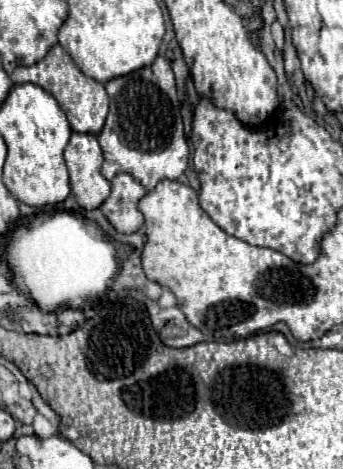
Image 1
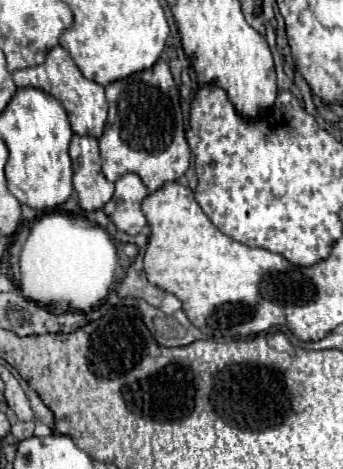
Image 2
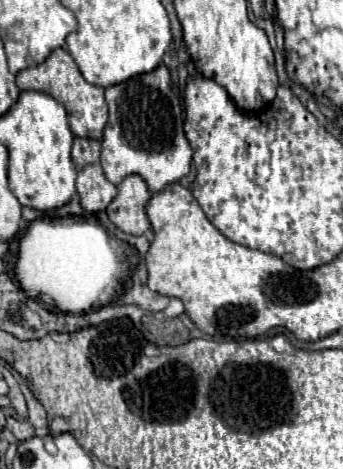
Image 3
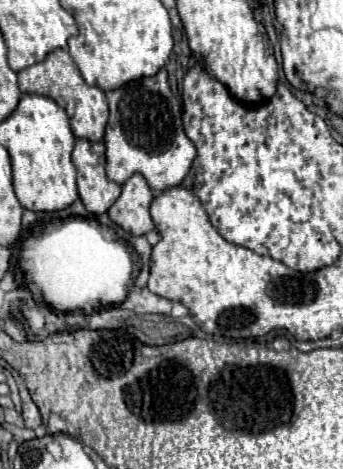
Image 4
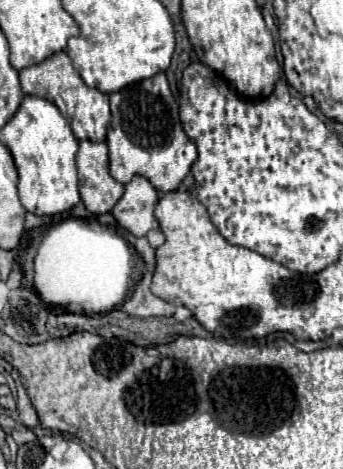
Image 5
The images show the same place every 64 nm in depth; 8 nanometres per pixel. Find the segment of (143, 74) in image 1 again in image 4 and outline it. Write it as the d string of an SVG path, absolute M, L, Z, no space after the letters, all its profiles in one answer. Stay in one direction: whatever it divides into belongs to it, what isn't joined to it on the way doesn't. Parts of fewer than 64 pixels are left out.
M166 70L156 76L140 78L118 90L106 92L110 120L106 126L106 174L110 180L124 184L132 174L142 174L152 190L164 192L178 186L196 158L196 148L188 140L180 120L180 102L172 94Z

